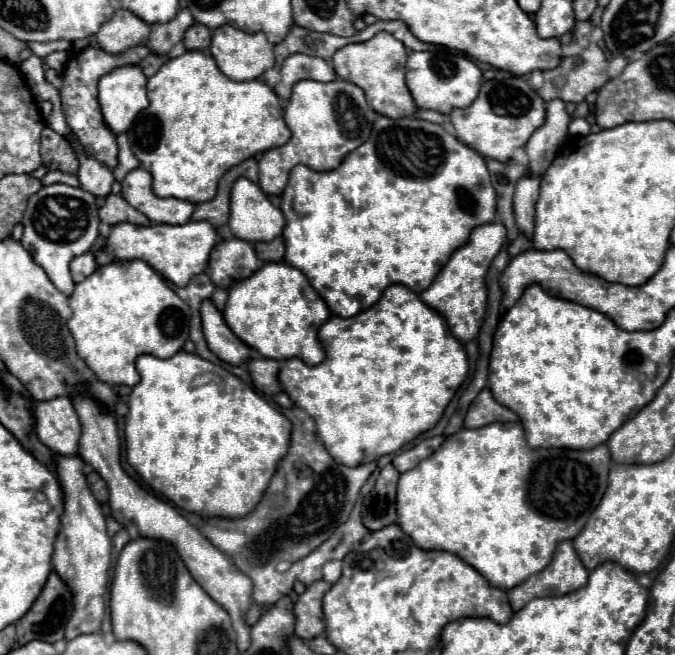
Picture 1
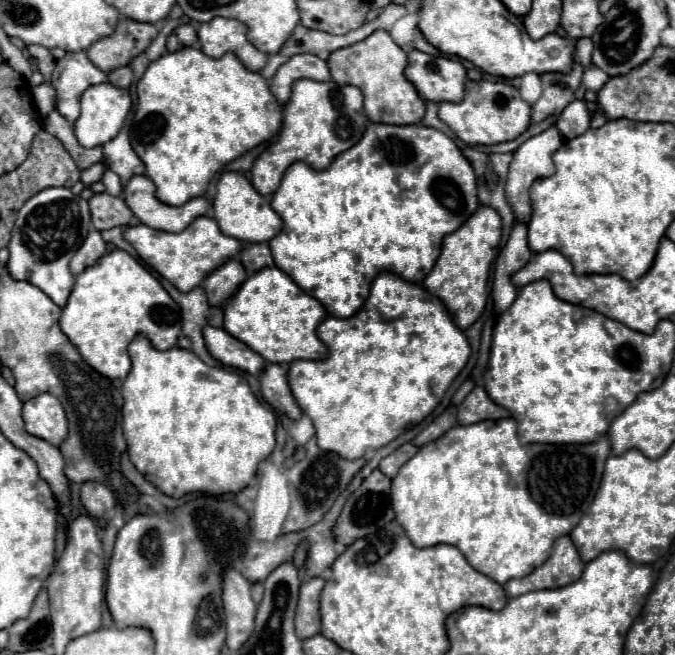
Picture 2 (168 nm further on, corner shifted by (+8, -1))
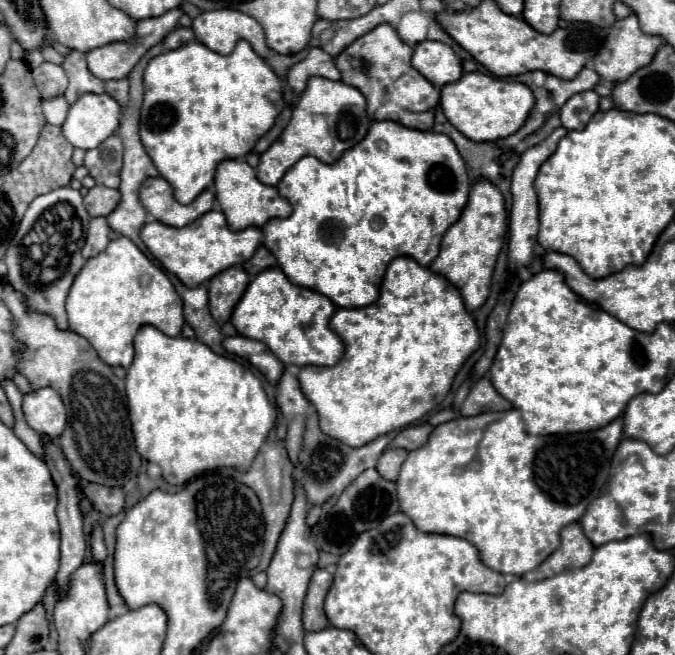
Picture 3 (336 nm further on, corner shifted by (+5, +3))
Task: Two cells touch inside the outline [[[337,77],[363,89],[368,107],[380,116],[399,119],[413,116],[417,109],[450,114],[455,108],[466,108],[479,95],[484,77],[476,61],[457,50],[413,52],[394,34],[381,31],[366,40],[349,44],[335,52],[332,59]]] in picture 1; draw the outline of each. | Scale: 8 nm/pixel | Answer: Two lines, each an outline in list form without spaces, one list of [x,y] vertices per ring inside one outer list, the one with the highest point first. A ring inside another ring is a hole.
[[[381,31],[366,42],[349,44],[337,50],[332,65],[337,77],[353,82],[363,89],[368,107],[373,107],[380,116],[399,119],[413,116],[418,109],[406,83],[408,54],[409,49],[397,36]]]
[[[457,50],[410,51],[406,63],[406,83],[415,104],[421,110],[450,114],[455,108],[466,108],[479,95],[483,74],[476,61]]]

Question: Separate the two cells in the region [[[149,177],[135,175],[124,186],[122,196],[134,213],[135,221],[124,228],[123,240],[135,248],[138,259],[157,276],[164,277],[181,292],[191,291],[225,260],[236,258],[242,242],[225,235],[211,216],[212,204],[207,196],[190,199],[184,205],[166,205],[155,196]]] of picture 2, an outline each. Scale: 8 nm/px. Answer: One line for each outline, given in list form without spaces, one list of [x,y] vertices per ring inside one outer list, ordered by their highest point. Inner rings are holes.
[[[135,175],[124,186],[122,196],[125,204],[130,211],[134,213],[134,218],[137,223],[147,225],[151,229],[158,229],[158,231],[168,231],[170,233],[180,233],[193,222],[196,217],[201,217],[211,213],[212,204],[208,201],[207,196],[190,199],[184,205],[166,205],[157,199],[155,196],[155,185],[149,177],[143,175]]]
[[[211,213],[196,217],[180,233],[158,231],[147,225],[133,222],[124,228],[123,240],[135,248],[138,259],[157,276],[164,277],[181,292],[191,291],[202,284],[203,279],[225,260],[236,258],[242,242],[225,235]]]

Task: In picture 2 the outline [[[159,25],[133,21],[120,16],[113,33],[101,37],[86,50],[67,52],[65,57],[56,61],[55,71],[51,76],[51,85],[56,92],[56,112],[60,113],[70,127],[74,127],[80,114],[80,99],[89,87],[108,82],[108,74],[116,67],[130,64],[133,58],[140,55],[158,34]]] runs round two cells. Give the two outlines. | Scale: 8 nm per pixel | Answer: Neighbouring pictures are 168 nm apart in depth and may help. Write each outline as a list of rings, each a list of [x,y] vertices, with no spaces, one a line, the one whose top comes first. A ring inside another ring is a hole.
[[[120,16],[113,33],[92,43],[86,49],[87,56],[93,65],[109,74],[116,67],[130,64],[133,58],[145,51],[157,36],[158,28],[159,25]]]
[[[86,50],[66,54],[56,61],[50,84],[56,92],[56,112],[74,127],[83,93],[92,85],[108,82],[108,73],[91,63]]]

